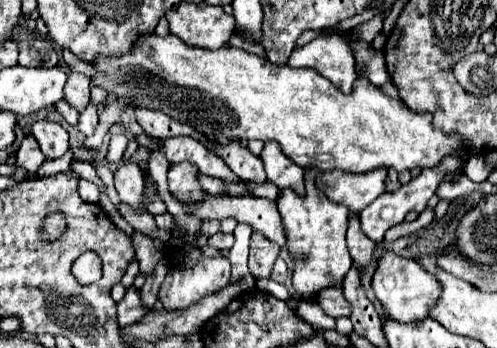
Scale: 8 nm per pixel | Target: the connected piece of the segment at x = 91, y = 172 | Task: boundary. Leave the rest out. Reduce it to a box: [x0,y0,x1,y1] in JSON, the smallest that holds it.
[71,157,105,193]

